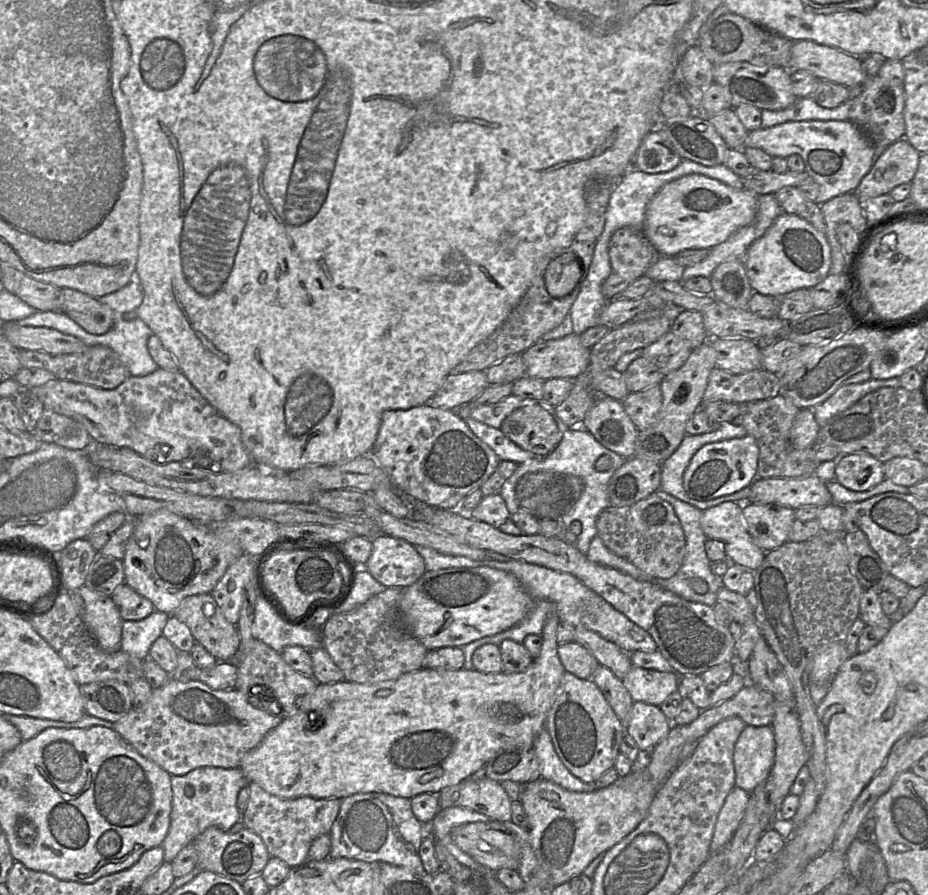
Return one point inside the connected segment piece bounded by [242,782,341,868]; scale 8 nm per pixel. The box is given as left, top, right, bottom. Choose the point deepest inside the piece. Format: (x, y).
(287, 827)

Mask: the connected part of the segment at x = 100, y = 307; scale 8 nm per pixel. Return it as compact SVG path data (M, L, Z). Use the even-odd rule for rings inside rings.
M70 288L60 289L60 311L92 334L104 334L114 323L113 310L109 306Z

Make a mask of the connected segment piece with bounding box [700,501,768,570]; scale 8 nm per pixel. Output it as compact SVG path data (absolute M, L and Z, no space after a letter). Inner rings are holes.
M728 501L703 510L700 525L707 539L724 543L726 556L733 563L756 570L768 553L748 533L742 505L737 502Z

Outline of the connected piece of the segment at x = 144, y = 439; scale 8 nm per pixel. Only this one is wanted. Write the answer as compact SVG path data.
M158 367L145 376L130 375L114 389L55 379L29 390L42 401L44 407L82 423L93 441L129 447L158 464L189 460L195 461L197 466L224 472L240 471L254 465L243 444L240 428L221 415L180 370L168 371Z

